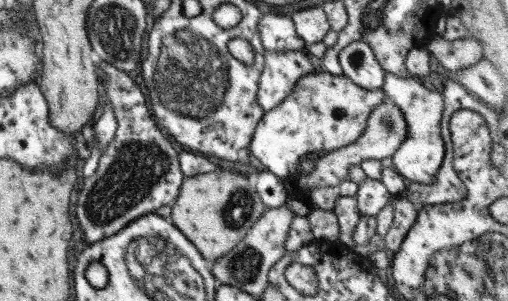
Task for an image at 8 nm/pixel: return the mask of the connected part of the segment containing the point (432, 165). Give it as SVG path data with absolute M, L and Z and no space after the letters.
M385 72L382 86L383 95L395 106L401 108L403 119L407 124L407 135L401 145L393 152L391 169L407 181L416 182L425 187L435 181L435 175L444 159L444 145L440 136L439 120L443 113L444 102L436 91L428 91L421 81L413 77L401 77Z

